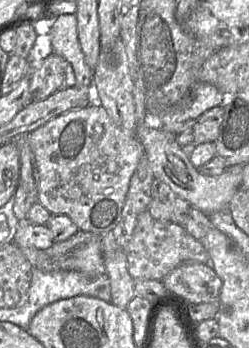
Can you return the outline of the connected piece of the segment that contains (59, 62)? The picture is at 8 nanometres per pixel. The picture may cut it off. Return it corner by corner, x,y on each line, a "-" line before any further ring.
36,44
30,56
32,56
30,103
33,103
46,99
64,87
66,60
56,54
50,46

